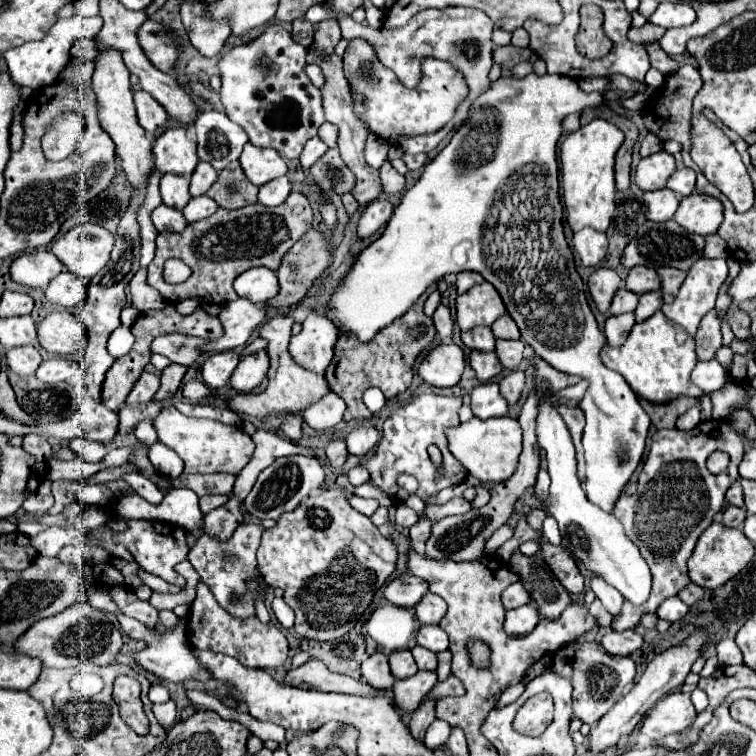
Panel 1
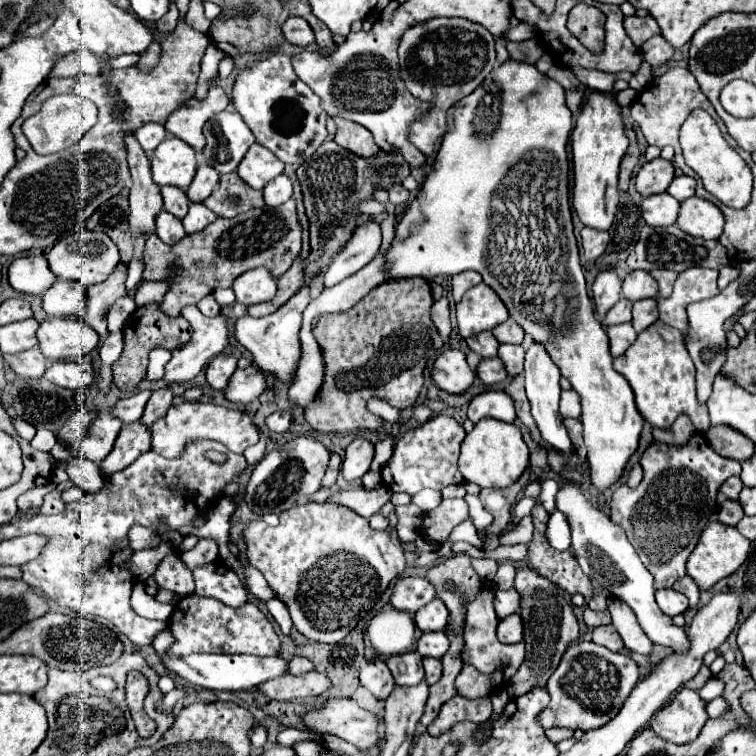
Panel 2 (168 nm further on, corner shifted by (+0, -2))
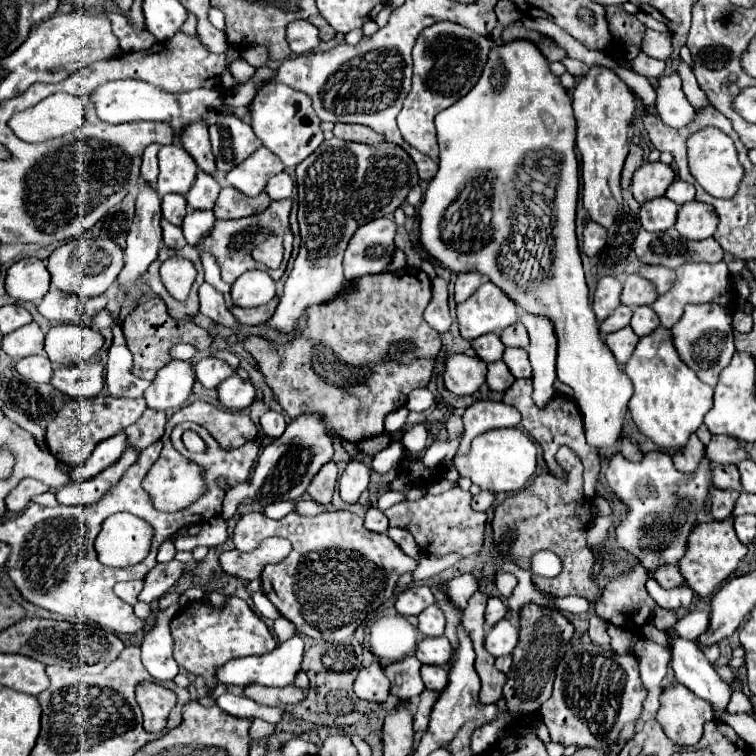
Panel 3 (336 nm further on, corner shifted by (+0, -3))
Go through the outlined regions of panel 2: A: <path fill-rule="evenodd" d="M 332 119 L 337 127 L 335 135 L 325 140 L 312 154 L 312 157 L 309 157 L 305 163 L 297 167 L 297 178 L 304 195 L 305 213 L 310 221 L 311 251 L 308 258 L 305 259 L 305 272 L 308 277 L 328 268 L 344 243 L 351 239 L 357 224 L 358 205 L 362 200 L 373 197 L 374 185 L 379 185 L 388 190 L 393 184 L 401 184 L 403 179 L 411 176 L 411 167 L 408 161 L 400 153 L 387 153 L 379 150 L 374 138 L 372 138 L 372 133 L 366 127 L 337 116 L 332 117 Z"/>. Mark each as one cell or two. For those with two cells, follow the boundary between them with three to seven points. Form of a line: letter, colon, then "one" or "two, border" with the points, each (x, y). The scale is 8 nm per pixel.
A: two, border (331, 138), (342, 147), (362, 157), (370, 157), (379, 150)

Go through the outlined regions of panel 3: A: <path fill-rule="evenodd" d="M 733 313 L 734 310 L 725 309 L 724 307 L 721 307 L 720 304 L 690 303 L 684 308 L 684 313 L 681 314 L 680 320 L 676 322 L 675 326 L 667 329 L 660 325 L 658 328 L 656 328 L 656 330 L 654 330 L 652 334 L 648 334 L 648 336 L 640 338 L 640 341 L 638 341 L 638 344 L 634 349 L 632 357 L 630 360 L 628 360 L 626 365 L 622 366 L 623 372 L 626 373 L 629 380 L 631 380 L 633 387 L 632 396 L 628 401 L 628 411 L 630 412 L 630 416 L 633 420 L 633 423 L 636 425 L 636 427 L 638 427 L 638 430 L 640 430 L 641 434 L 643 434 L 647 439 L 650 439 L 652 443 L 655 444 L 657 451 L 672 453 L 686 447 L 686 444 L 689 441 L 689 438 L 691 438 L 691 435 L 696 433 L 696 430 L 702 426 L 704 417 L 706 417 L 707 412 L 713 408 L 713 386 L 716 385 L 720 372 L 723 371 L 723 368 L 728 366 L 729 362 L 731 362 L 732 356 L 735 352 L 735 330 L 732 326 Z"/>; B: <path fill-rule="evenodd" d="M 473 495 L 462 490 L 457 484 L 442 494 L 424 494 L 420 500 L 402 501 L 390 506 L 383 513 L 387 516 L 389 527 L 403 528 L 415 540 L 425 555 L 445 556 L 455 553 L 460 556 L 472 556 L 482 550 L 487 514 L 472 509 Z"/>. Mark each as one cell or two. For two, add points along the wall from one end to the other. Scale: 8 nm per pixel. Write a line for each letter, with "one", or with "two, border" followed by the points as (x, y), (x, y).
A: two, border (669, 329), (676, 354), (700, 380), (712, 387)
B: one

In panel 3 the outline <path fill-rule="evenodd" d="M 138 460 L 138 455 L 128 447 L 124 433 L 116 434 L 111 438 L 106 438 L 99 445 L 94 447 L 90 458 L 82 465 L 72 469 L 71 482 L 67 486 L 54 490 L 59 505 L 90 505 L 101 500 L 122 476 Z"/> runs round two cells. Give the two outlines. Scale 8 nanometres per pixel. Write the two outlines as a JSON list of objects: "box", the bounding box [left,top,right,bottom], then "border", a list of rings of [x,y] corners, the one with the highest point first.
[{"box":[71,433,128,483],"border":[[[124,433],[106,438],[106,440],[94,447],[94,451],[88,460],[77,466],[77,468],[72,469],[71,481],[79,483],[95,478],[97,474],[107,470],[109,466],[120,460],[128,448]]]},{"box":[54,447,138,505],"border":[[[129,447],[120,460],[117,460],[107,470],[97,474],[95,478],[85,482],[69,482],[67,486],[54,490],[59,505],[90,505],[101,500],[122,476],[138,460],[138,455]]]}]

